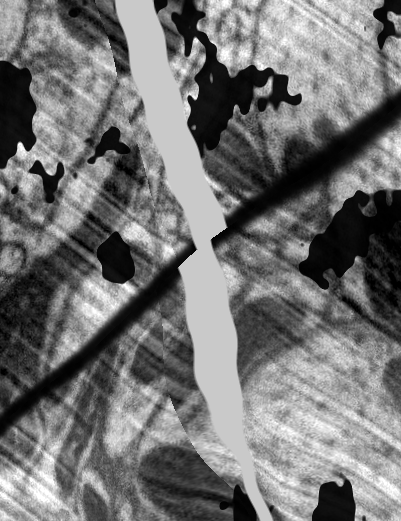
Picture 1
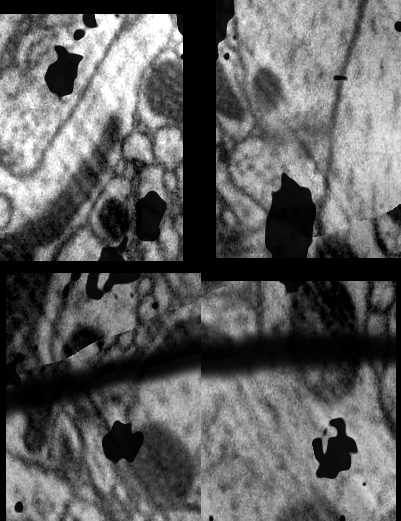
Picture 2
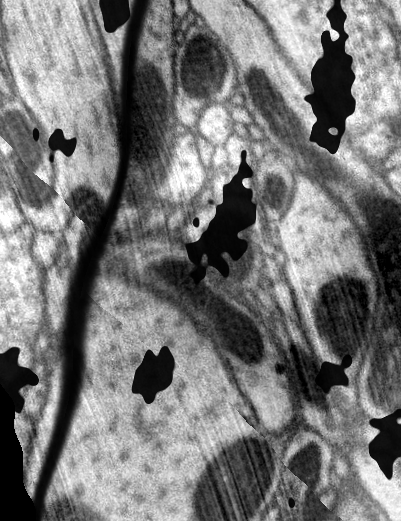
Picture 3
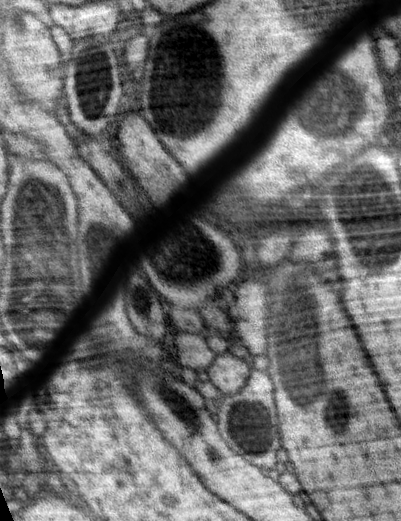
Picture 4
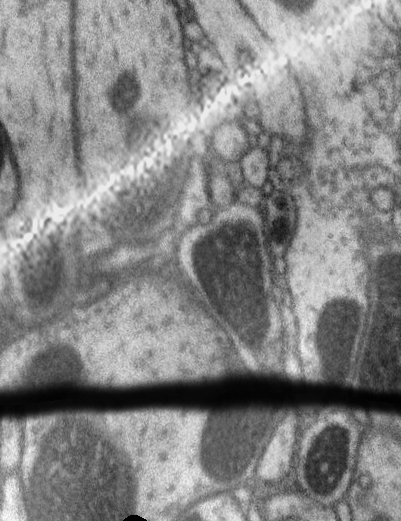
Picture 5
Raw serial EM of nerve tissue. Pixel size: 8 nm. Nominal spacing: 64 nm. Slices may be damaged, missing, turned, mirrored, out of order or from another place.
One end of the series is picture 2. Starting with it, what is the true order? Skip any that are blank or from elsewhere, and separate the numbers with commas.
2, 1, 3, 4, 5

